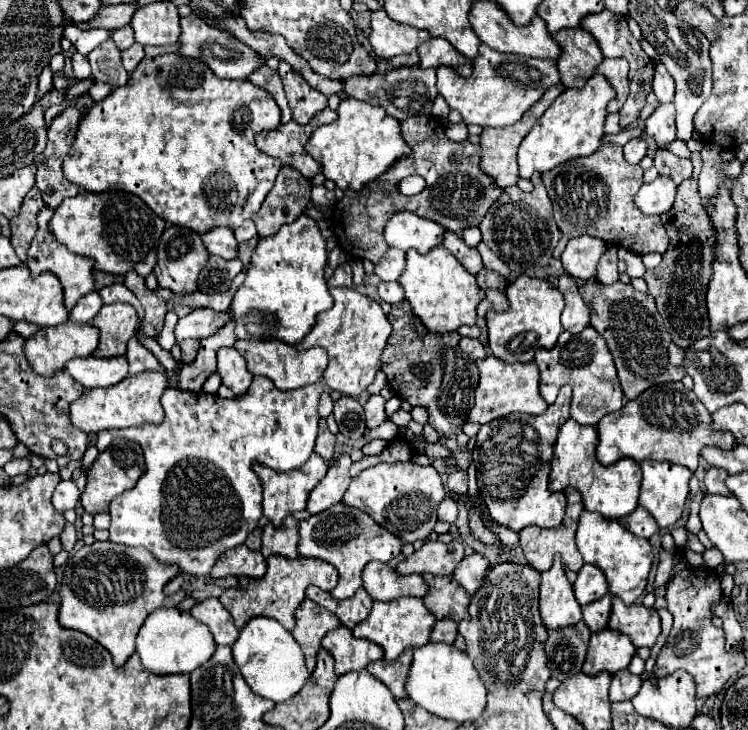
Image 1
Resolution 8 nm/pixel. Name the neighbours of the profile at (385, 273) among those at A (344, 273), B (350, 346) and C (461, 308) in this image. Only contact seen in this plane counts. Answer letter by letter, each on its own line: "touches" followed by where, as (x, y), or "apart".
A: apart
B: apart
C: touches (404, 266)

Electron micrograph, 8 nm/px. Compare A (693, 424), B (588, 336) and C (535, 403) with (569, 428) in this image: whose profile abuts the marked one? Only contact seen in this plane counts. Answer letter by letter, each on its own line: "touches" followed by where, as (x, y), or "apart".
A: touches (611, 463)
B: touches (581, 423)
C: apart

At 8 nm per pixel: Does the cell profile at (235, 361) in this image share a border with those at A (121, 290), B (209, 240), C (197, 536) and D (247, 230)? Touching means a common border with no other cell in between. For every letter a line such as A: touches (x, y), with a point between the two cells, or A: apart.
A: apart
B: apart
C: touches (250, 382)
D: apart

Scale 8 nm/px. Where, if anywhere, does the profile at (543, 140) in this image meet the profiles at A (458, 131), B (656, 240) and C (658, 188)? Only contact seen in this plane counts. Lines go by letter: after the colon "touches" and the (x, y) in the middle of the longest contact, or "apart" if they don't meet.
A: apart
B: touches (571, 159)
C: apart

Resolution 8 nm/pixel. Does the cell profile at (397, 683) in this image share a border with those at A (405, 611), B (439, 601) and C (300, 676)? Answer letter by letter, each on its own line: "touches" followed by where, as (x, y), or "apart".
A: touches (399, 655)
B: apart
C: apart

